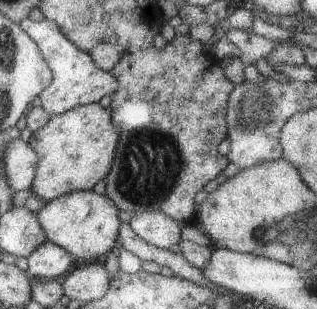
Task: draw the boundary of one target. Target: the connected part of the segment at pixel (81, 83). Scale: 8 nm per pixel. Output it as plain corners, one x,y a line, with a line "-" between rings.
23,18
19,23
21,29
35,42
40,56
51,70
49,85
39,93
41,107
48,114
62,114
68,109
90,103
98,103
103,95
112,95
118,88
116,77
111,72
99,69
91,56
75,47
62,33
58,25
47,18
33,21

